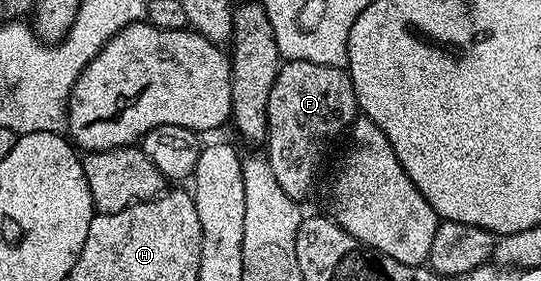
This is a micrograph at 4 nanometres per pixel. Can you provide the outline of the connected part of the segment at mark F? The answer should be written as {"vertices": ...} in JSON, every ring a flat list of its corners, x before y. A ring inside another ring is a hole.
{"vertices":[[307,61,283,64,276,75,276,83,272,83,272,95,268,95,264,156,284,195,299,203,305,202,305,197,314,189,314,180,330,140,340,136,345,129,347,132,359,113,354,83,346,69]]}

